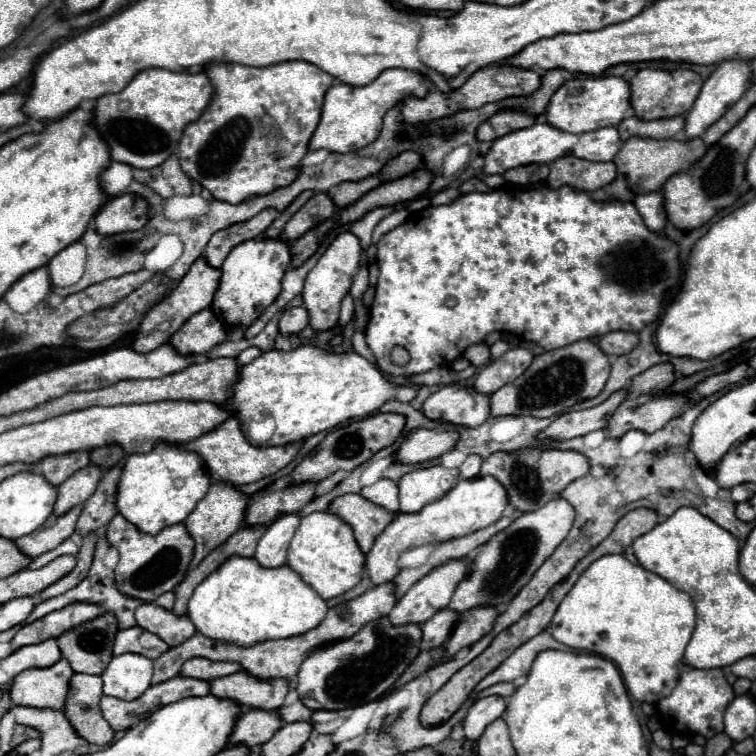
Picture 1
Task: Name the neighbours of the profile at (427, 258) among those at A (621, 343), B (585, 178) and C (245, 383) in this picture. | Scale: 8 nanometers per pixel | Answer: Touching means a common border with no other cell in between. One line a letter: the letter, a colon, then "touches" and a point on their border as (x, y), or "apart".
A: touches (618, 330)
B: touches (568, 185)
C: touches (380, 369)

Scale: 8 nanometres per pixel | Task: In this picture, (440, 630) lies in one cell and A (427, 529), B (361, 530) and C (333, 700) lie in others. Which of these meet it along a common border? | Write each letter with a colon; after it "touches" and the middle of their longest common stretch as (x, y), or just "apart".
A: apart
B: apart
C: touches (421, 637)

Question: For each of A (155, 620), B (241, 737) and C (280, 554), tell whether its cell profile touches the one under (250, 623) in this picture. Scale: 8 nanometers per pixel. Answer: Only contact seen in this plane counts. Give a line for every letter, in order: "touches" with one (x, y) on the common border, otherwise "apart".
A: touches (191, 622)
B: apart
C: touches (267, 567)

